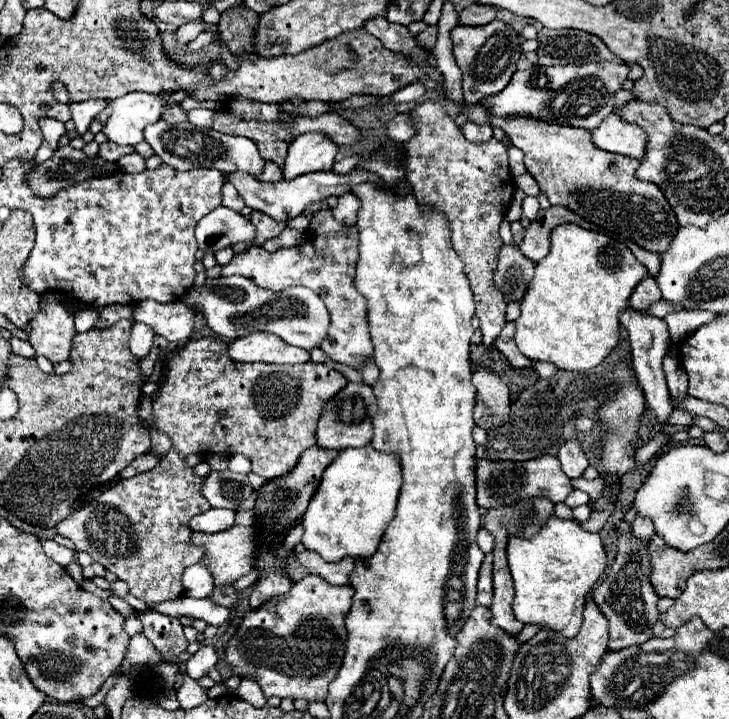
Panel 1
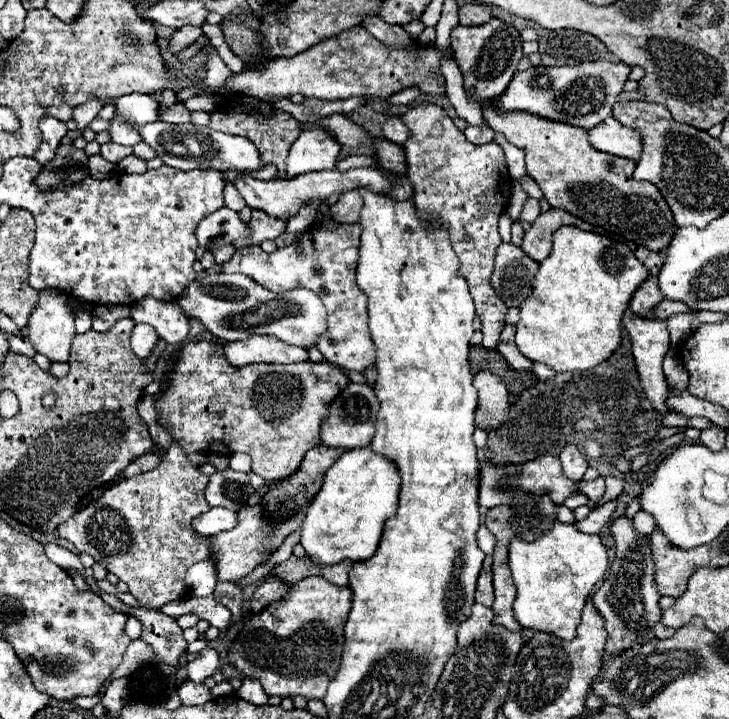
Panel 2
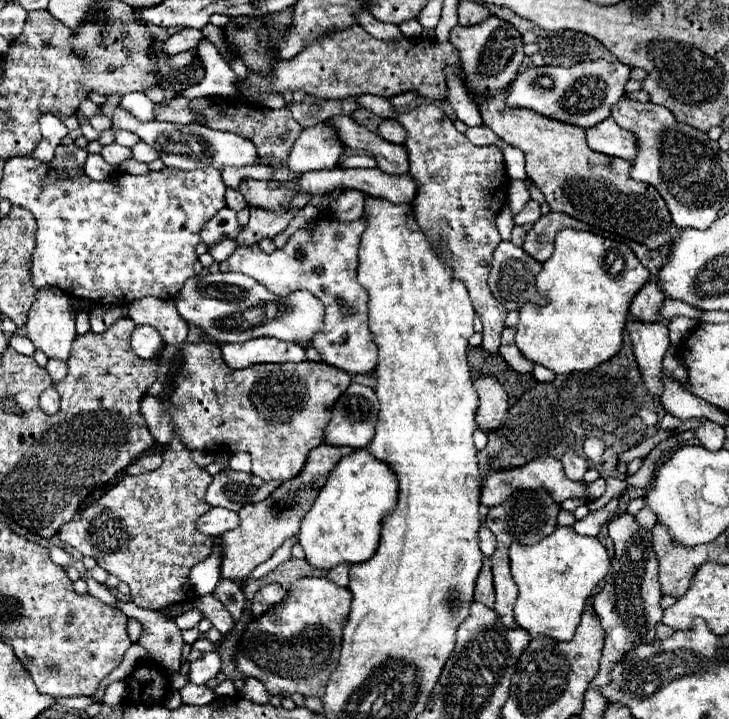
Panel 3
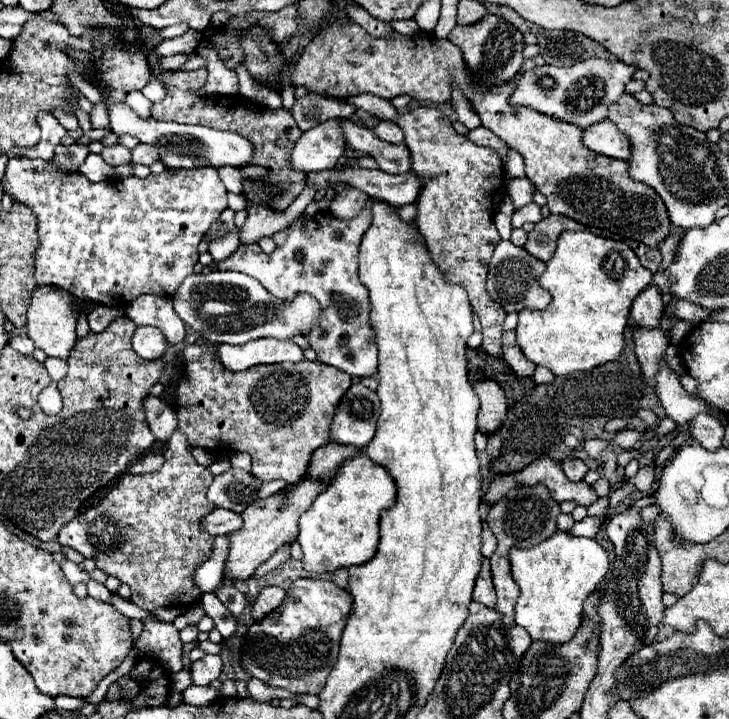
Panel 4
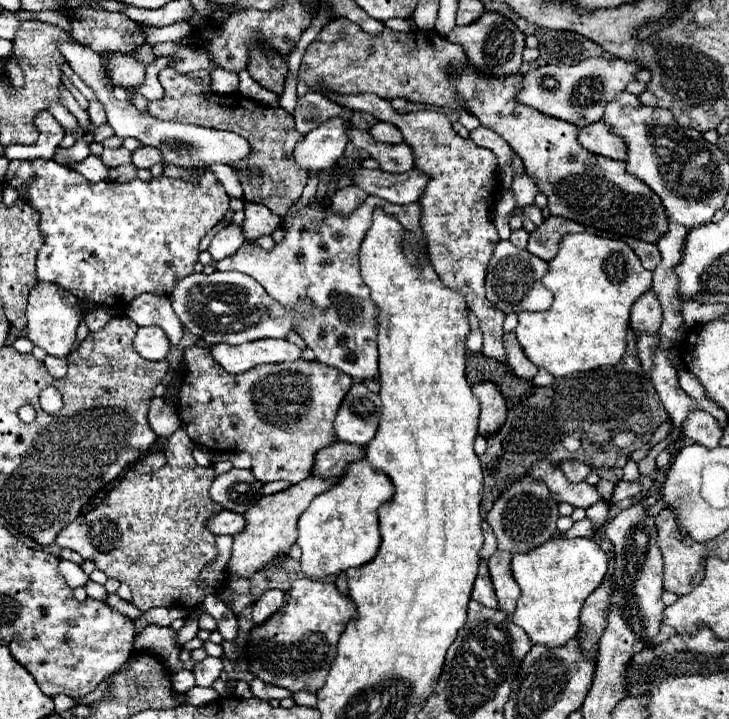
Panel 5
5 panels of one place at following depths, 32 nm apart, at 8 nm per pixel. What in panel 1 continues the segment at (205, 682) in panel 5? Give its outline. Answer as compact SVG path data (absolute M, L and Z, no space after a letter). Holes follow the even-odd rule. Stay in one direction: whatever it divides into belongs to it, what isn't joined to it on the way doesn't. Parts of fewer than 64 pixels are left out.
M202 646L196 654L190 656L190 660L186 662L186 672L190 678L202 678L208 674L210 668L214 668L218 656L216 656L216 650L212 646Z

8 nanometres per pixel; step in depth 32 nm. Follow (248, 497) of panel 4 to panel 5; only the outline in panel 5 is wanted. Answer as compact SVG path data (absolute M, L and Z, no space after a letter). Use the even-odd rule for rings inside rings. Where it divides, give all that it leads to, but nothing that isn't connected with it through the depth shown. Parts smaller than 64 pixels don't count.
M232 468L226 474L216 476L210 488L210 498L226 510L244 514L262 496L262 484L252 476L250 470Z

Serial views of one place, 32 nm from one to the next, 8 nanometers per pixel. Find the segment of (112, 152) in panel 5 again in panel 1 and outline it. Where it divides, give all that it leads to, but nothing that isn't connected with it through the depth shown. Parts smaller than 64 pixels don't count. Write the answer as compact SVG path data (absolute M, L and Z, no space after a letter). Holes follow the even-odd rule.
M104 142L100 144L100 150L98 150L98 156L108 160L108 162L118 162L120 156L132 152L134 148L124 148L124 146L118 146L118 144L112 144L112 142Z

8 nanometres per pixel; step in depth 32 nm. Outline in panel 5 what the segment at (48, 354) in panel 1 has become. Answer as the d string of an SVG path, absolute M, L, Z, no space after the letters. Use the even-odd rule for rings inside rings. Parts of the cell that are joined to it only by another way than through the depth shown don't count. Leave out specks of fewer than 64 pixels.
M36 284L30 290L30 298L28 298L28 310L26 310L26 318L28 318L28 338L42 350L46 350L46 354L56 356L56 358L66 358L76 342L76 326L82 320L82 308L78 306L76 296L72 296L70 292L62 290L56 284Z

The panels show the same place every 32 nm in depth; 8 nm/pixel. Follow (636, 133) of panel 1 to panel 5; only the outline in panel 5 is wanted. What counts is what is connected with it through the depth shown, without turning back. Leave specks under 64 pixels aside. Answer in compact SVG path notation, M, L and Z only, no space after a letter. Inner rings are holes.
M604 122L584 126L580 130L578 140L586 150L590 150L594 154L600 154L600 156L606 156L606 158L612 158L612 160L626 160L628 158L626 144Z

